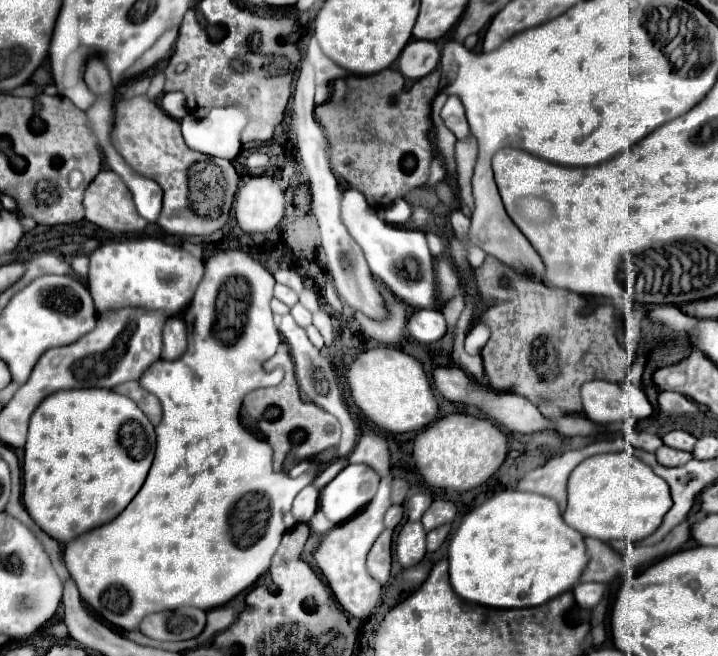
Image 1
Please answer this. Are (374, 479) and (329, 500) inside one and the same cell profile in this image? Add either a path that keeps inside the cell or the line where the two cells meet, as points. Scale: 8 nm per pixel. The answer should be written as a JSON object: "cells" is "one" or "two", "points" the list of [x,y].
{"cells":"one","points":[[354,482]]}

